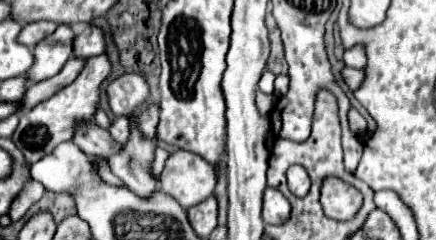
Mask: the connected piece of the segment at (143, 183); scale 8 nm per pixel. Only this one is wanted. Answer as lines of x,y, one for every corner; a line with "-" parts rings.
130,118
130,138
120,152
110,158
110,170
140,198
150,198
156,192
158,180
150,174
156,138
144,138
138,132
138,118

